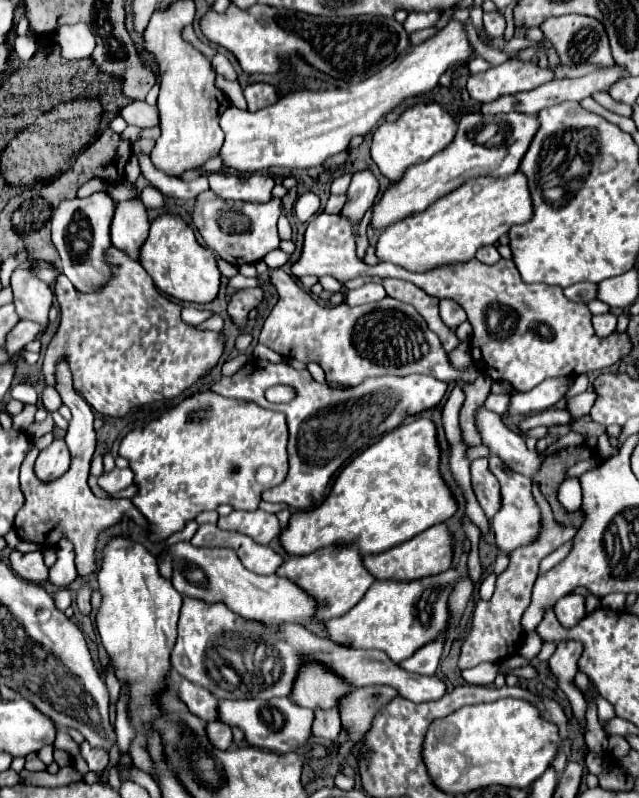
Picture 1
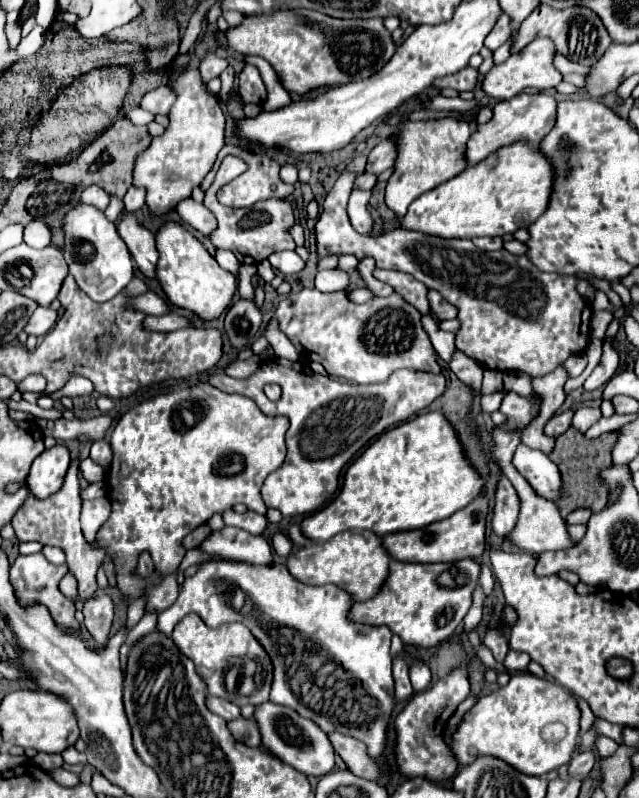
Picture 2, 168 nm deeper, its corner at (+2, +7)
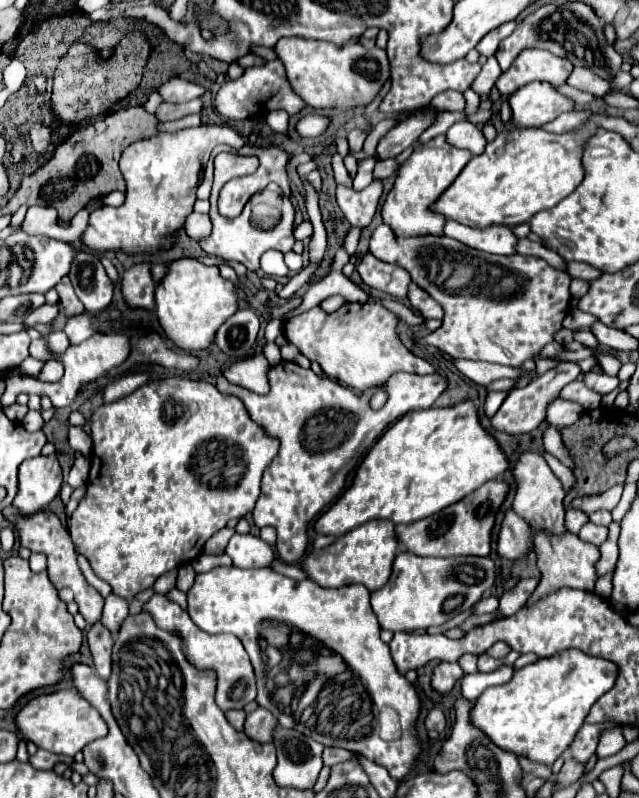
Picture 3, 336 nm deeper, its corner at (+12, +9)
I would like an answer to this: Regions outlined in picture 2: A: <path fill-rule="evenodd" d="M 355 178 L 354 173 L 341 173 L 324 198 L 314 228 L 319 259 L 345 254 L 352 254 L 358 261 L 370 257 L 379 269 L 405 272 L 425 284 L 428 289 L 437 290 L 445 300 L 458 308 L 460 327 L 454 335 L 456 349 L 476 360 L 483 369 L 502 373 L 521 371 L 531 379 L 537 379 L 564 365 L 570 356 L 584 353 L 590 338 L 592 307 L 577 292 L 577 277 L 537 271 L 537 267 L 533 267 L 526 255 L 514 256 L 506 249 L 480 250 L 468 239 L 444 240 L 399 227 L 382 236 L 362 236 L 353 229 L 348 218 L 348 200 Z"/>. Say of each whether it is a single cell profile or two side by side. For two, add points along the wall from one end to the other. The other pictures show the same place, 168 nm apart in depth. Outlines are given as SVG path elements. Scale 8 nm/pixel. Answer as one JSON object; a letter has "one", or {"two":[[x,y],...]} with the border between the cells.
{"A":"one"}

